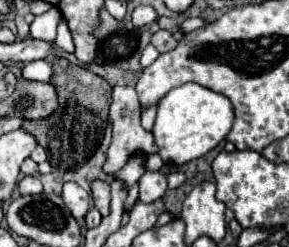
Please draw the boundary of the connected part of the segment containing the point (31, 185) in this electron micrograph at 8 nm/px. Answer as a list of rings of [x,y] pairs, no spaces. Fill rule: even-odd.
[[[24,176],[18,182],[18,190],[20,190],[22,196],[26,196],[26,194],[40,194],[42,192],[42,182],[36,176]]]

